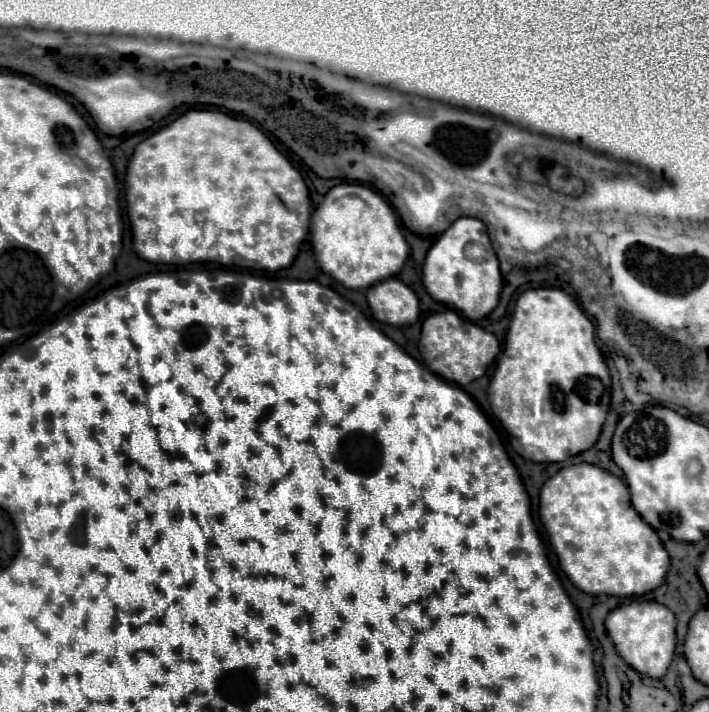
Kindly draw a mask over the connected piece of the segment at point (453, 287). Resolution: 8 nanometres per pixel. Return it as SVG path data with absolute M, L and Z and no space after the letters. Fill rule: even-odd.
M459 217L427 251L423 263L423 285L427 293L433 299L459 309L471 321L489 315L497 307L501 283L499 261L491 249L487 229L479 219Z

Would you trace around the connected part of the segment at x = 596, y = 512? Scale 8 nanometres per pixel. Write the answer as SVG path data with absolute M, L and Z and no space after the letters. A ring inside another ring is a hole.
M579 463L563 467L541 489L541 521L575 587L589 595L645 595L657 589L669 569L669 553L649 523L633 509L627 485L601 467Z

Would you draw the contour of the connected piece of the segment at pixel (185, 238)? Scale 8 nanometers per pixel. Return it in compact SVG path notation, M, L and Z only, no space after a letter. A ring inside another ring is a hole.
M191 109L185 115L181 115L171 125L163 127L161 131L153 133L145 141L141 141L127 167L127 215L131 221L131 229L135 233L133 237L133 249L137 255L149 263L165 263L165 265L183 265L183 263L219 263L227 267L241 267L241 269L257 269L257 271L279 271L287 269L293 259L299 253L299 245L309 234L309 220L312 211L311 199L308 188L299 175L299 171L293 169L293 165L275 149L271 139L267 139L253 123L243 121L243 133L239 133L241 121L235 117L229 117L221 111L205 111L205 109Z

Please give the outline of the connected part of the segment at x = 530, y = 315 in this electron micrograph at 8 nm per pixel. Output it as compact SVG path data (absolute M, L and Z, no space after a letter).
M555 287L529 289L519 295L487 393L493 415L507 429L514 451L524 459L537 463L563 462L597 443L609 411L611 375L596 345L593 323L575 298Z

